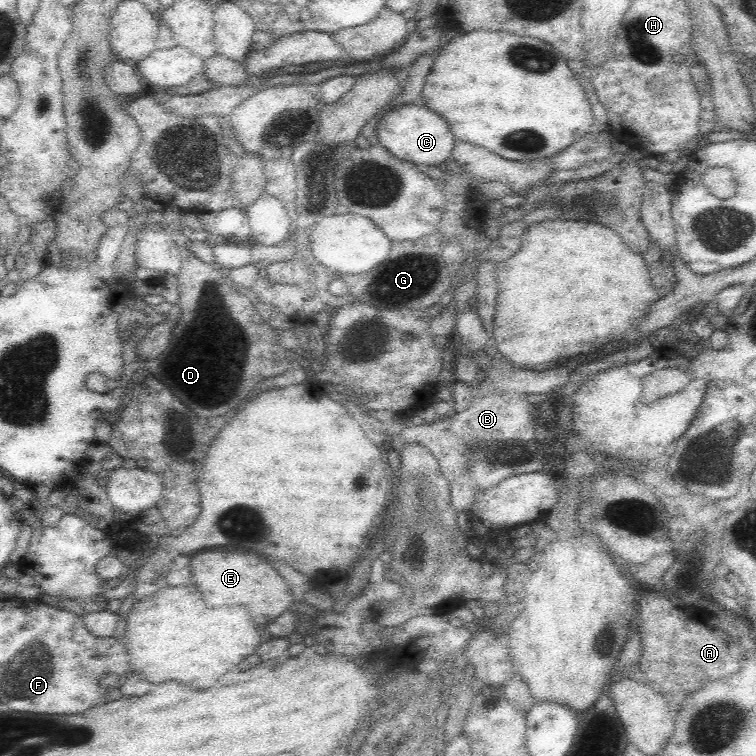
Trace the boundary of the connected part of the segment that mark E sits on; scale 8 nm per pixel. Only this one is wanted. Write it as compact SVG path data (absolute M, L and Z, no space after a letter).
M208 550L200 554L189 555L192 572L192 584L202 592L204 602L210 606L224 604L242 604L250 610L256 624L272 622L276 616L286 612L292 604L292 594L282 580L282 576L268 562L260 560L256 554L240 552L220 552Z

